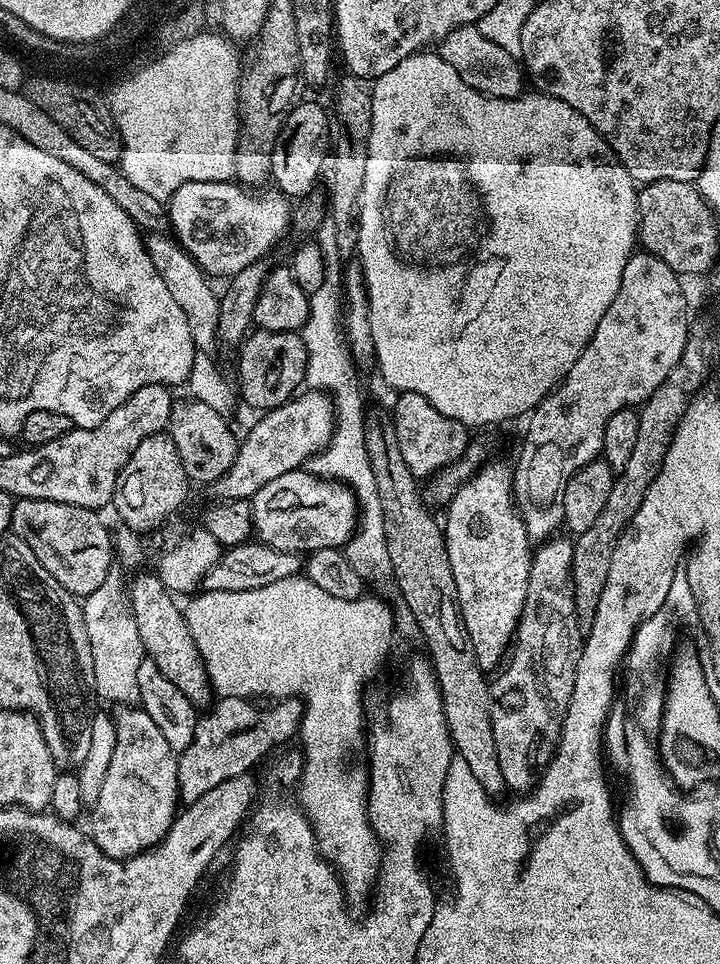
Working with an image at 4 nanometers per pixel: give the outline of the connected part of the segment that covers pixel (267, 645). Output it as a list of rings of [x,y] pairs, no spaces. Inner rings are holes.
[[[299,574],[284,578],[278,582],[271,582],[270,585],[261,586],[254,590],[218,590],[217,592],[201,591],[200,604],[196,604],[196,628],[204,628],[204,652],[206,656],[224,656],[224,688],[232,688],[236,680],[252,680],[252,684],[268,684],[268,698],[273,701],[299,698],[303,700],[304,722],[300,725],[298,740],[304,743],[304,769],[298,772],[298,784],[300,780],[299,807],[304,809],[305,816],[312,823],[312,833],[320,845],[320,855],[329,861],[336,869],[340,882],[349,901],[364,900],[373,895],[374,885],[380,874],[380,862],[382,859],[382,841],[377,838],[376,831],[372,826],[372,818],[368,815],[368,786],[370,776],[367,771],[360,768],[351,768],[348,765],[348,755],[366,740],[366,724],[364,728],[364,683],[375,674],[376,668],[384,664],[388,651],[392,648],[394,641],[394,618],[392,617],[392,606],[387,600],[380,599],[373,594],[365,594],[359,600],[347,600],[346,598],[334,598],[334,594],[326,594],[319,586],[314,586],[307,575]]]

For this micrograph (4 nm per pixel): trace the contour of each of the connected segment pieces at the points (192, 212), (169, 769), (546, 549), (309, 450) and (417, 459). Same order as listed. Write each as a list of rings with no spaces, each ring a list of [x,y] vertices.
[[[216,181],[216,182],[190,182],[186,183],[184,186],[180,186],[175,194],[172,195],[171,199],[168,201],[167,214],[169,216],[169,225],[177,238],[179,244],[190,253],[191,257],[194,258],[195,262],[201,269],[205,271],[207,275],[216,277],[224,276],[223,278],[230,278],[239,270],[244,270],[246,266],[252,265],[254,262],[265,259],[269,254],[268,252],[276,247],[287,234],[289,235],[291,229],[291,211],[292,204],[289,197],[285,196],[283,192],[276,188],[270,188],[267,190],[254,190],[248,189],[245,185],[242,185],[235,181]]]
[[[120,706],[115,709],[116,741],[114,755],[110,757],[110,767],[106,769],[106,779],[102,781],[102,791],[98,802],[91,805],[92,832],[90,838],[102,851],[115,860],[125,860],[156,847],[176,821],[178,807],[181,803],[178,790],[178,753],[166,742],[162,730],[139,706]]]
[[[549,538],[535,549],[530,570],[528,594],[516,638],[512,641],[510,655],[499,669],[497,680],[491,681],[495,697],[492,709],[494,740],[498,745],[499,761],[502,762],[504,783],[513,793],[528,794],[535,789],[543,771],[556,755],[560,735],[564,730],[570,700],[574,694],[574,680],[578,662],[582,658],[585,629],[580,629],[581,613],[576,611],[576,595],[572,585],[573,541]]]
[[[301,391],[282,406],[267,409],[261,416],[264,417],[249,430],[248,437],[239,441],[234,466],[216,480],[214,491],[225,501],[248,500],[262,490],[266,482],[303,469],[313,456],[327,447],[336,429],[336,407],[332,396],[324,391]]]
[[[401,392],[398,404],[394,409],[394,423],[398,434],[398,447],[402,449],[402,458],[406,466],[410,466],[410,474],[418,478],[431,478],[438,472],[449,468],[454,461],[464,456],[470,443],[469,425],[458,422],[442,410],[434,410],[422,394],[413,392]]]

